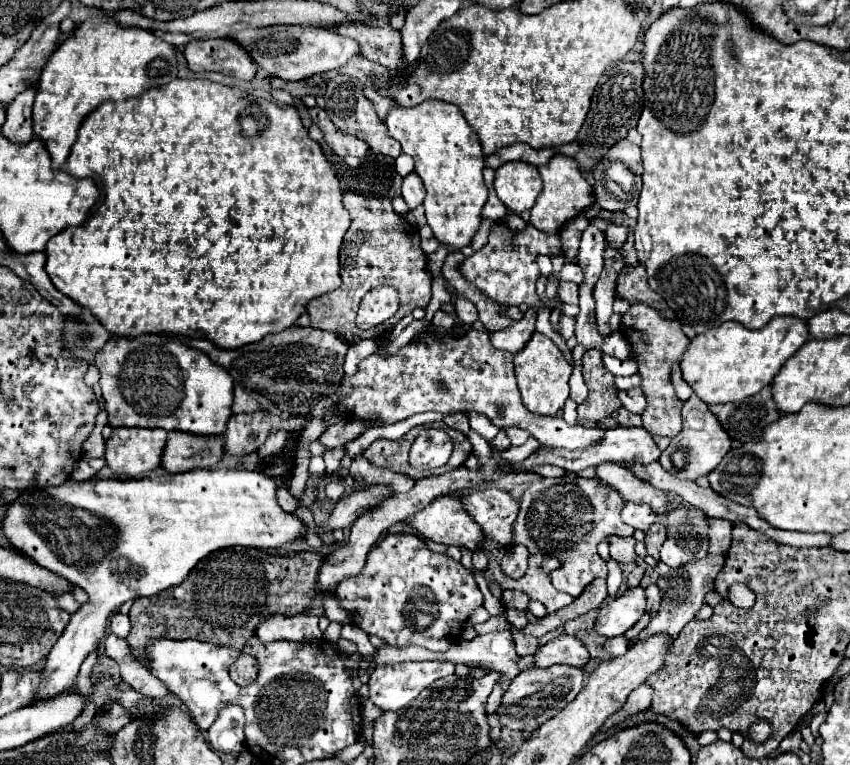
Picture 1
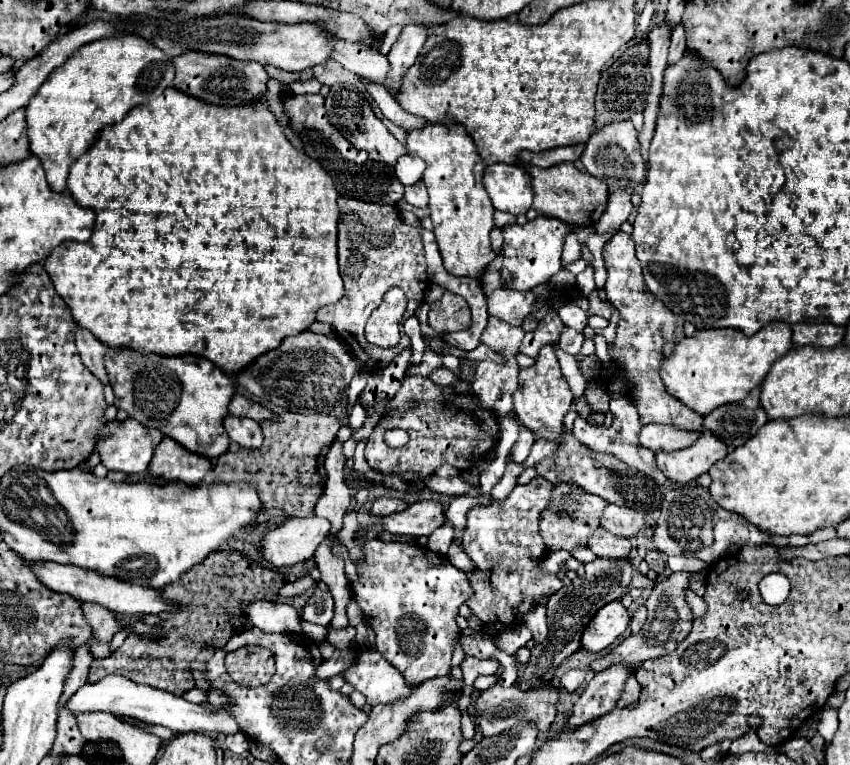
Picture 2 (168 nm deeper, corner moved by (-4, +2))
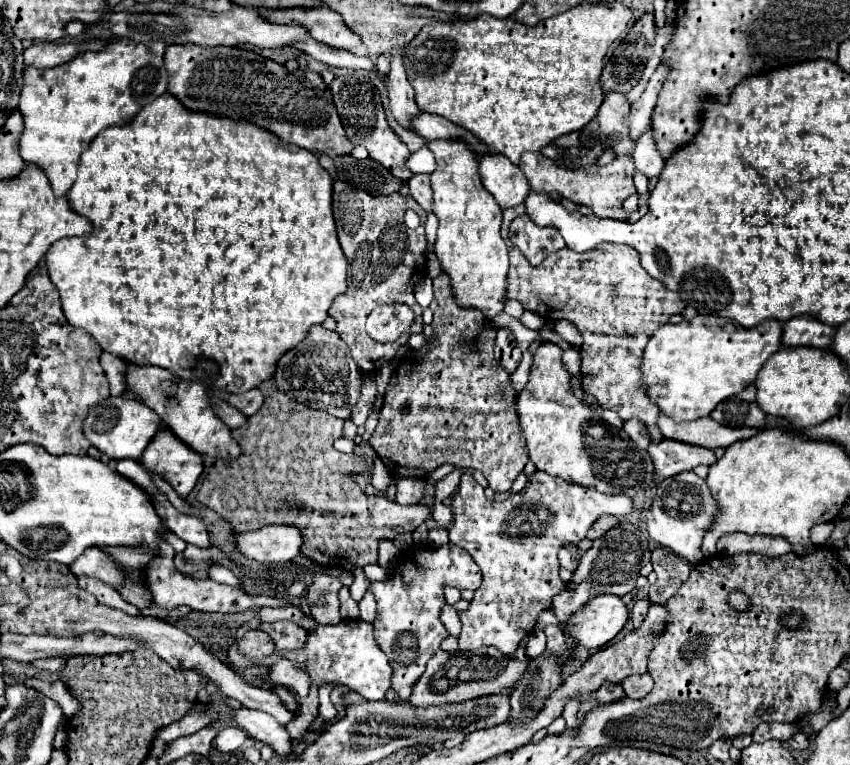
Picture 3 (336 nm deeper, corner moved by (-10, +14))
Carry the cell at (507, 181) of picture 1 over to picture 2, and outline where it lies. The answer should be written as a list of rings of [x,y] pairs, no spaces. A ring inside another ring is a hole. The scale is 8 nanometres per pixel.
[[[495,163],[487,165],[483,175],[483,185],[491,197],[497,211],[507,211],[513,215],[527,213],[533,203],[531,177],[519,165]]]

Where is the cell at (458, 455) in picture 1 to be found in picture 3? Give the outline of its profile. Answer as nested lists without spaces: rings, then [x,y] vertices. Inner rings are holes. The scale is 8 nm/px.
[[[441,273],[433,279],[433,291],[435,301],[439,303],[431,323],[437,333],[437,339],[427,343],[419,351],[409,351],[409,355],[395,369],[383,397],[379,425],[373,431],[369,443],[379,455],[379,459],[385,463],[387,471],[395,477],[411,475],[425,479],[435,471],[435,467],[443,463],[453,463],[457,469],[479,469],[495,493],[509,491],[529,457],[519,427],[511,377],[493,357],[495,329],[479,309],[461,307],[455,303],[451,279],[447,273]]]

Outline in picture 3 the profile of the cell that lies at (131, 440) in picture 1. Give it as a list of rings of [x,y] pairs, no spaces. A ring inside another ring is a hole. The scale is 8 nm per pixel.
[[[109,397],[105,403],[95,405],[91,409],[91,415],[87,415],[85,421],[85,437],[91,441],[93,447],[97,447],[101,453],[109,455],[111,459],[139,459],[149,445],[149,441],[159,431],[161,419],[155,411],[147,409],[143,403],[135,399],[123,399],[123,397]]]

